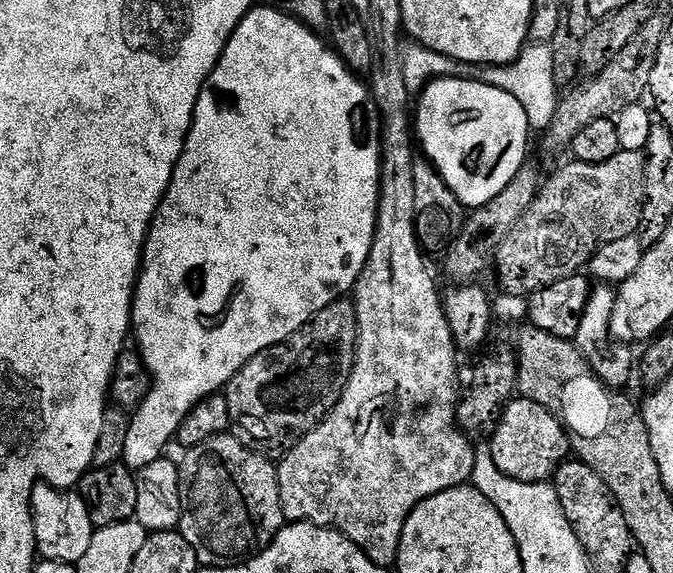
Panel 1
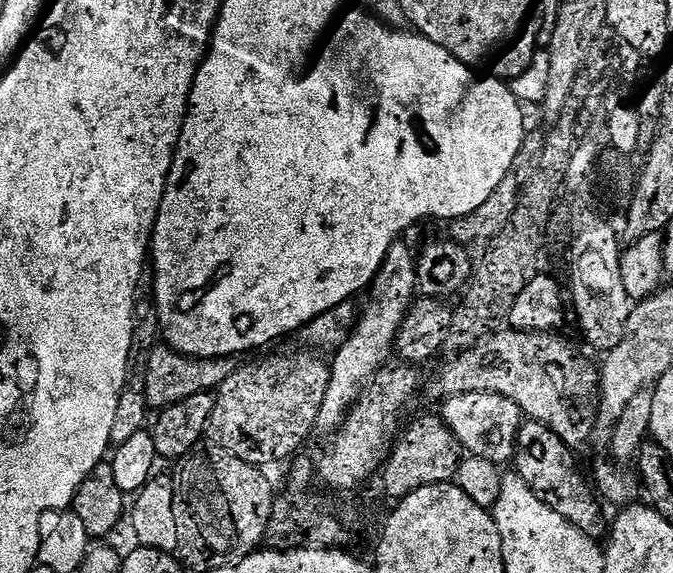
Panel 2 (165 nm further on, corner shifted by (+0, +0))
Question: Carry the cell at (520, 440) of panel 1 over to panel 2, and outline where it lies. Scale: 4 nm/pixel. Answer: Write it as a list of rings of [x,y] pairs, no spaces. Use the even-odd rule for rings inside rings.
[[[471,392],[449,396],[443,404],[442,418],[468,456],[486,458],[486,462],[501,466],[507,465],[507,460],[509,463],[515,457],[522,413],[519,406],[510,402],[510,398],[502,398],[489,392]]]

